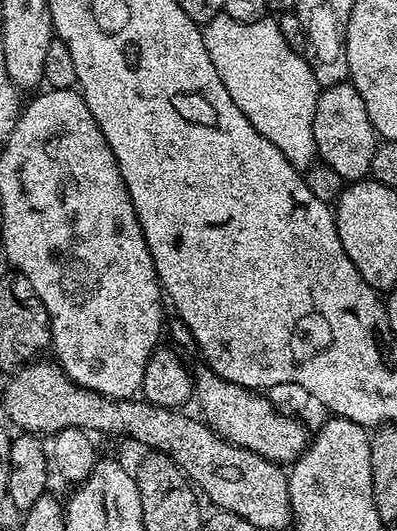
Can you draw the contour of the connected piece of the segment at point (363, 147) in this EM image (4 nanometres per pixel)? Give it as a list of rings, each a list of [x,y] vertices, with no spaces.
[[[351,81],[321,89],[314,108],[314,144],[323,165],[333,169],[348,184],[367,179],[377,141],[374,124],[370,124],[370,112],[366,112],[366,103],[358,96],[358,88],[354,88]]]

